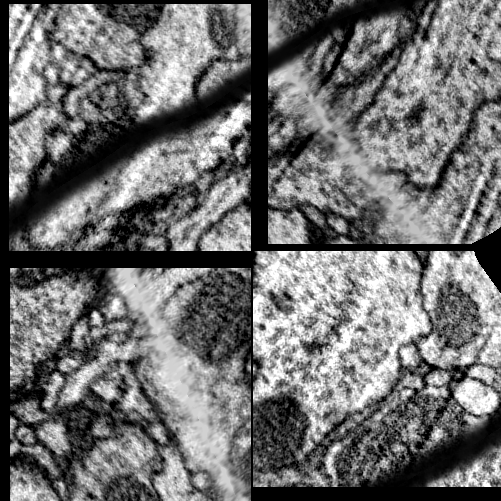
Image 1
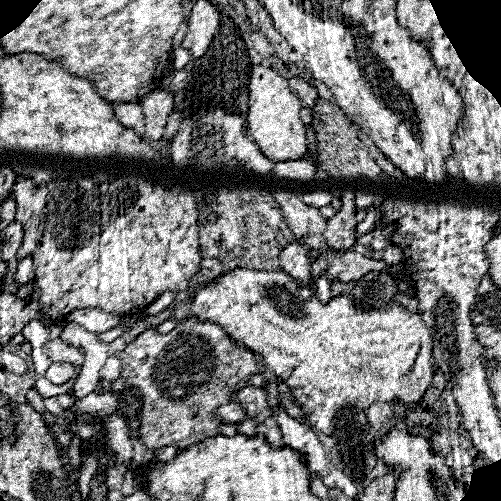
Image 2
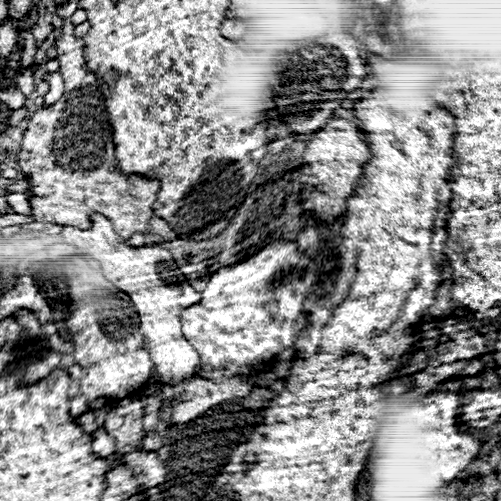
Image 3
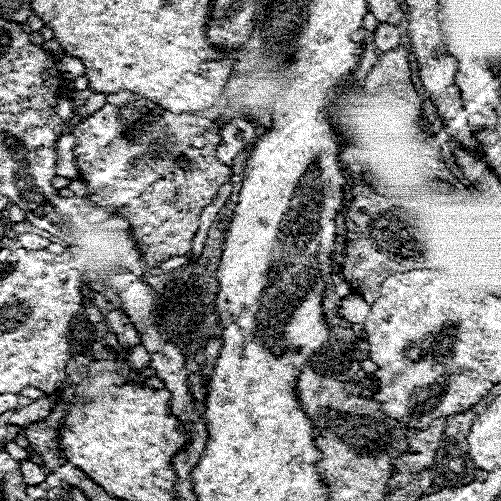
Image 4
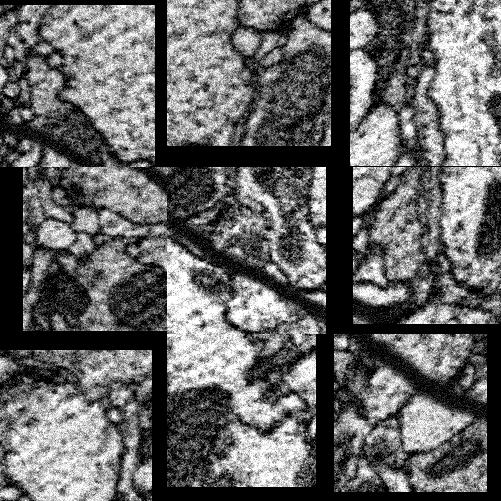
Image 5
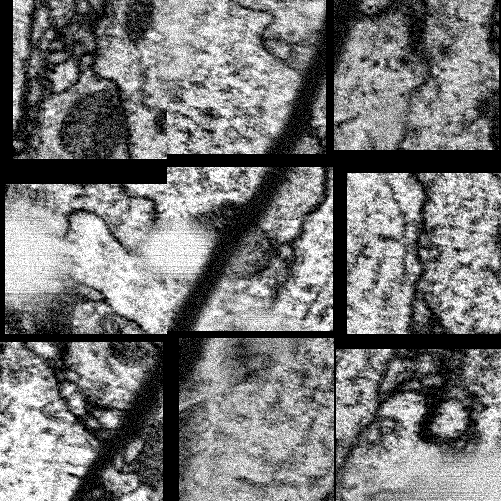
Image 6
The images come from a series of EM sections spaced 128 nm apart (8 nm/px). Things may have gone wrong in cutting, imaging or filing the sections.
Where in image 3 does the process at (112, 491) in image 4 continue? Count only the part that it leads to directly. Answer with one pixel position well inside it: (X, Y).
(42, 492)

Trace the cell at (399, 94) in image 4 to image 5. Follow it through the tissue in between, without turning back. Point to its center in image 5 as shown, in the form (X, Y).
(370, 155)

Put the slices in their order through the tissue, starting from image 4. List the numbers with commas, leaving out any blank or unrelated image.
4, 2, 5, 1, 3, 6

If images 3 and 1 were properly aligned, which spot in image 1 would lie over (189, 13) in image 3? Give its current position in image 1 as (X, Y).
(385, 311)

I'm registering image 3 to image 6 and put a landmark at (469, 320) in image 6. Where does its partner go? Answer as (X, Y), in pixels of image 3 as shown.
(487, 325)

